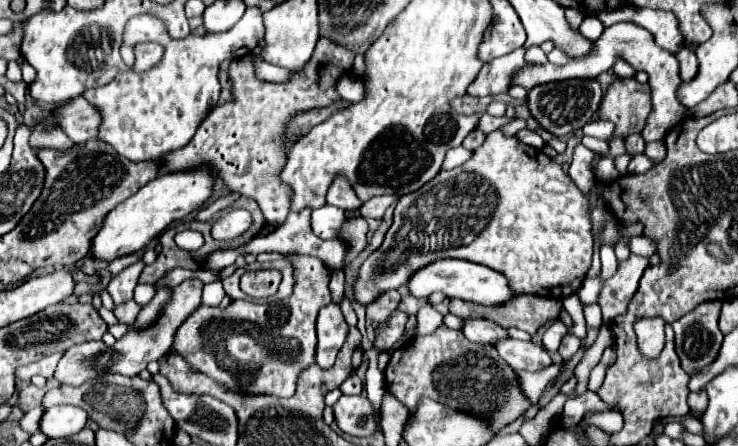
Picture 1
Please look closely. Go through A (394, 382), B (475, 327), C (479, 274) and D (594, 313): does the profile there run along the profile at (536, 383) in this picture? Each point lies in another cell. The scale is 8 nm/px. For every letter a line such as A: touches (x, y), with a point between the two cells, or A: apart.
A: touches (520, 389)
B: apart
C: apart
D: apart

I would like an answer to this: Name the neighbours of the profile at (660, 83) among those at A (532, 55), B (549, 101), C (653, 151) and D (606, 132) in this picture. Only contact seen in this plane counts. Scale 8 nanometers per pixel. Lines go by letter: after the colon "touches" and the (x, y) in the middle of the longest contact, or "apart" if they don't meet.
A: touches (536, 63)
B: touches (562, 80)
C: touches (655, 140)
D: apart

